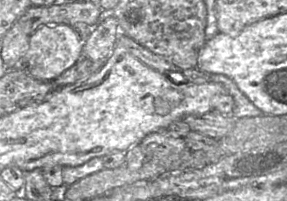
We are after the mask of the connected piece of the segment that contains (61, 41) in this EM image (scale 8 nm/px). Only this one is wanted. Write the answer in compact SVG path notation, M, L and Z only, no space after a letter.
M70 25L41 26L30 35L23 68L37 80L54 81L82 58L83 42Z

